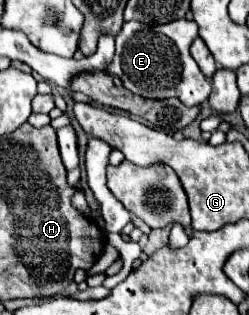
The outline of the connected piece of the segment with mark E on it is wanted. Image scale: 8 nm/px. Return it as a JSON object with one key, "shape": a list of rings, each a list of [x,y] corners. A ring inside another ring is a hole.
{"shape":[[[187,19],[171,21],[165,25],[151,25],[151,27],[141,21],[127,21],[123,23],[119,35],[115,37],[115,57],[111,59],[111,65],[107,65],[105,73],[119,77],[125,89],[145,99],[163,101],[177,97],[181,103],[189,107],[201,105],[209,99],[211,83],[201,73],[201,69],[197,67],[197,63],[189,53],[189,45],[193,43],[195,37],[197,37],[197,25],[195,21]]]}

